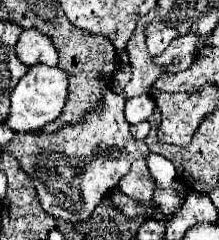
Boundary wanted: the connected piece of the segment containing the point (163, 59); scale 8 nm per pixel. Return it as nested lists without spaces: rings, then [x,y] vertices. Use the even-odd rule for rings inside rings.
[[[185,34],[185,36],[179,36],[175,38],[167,50],[163,54],[159,54],[155,58],[155,62],[159,66],[165,66],[167,72],[181,72],[181,70],[187,70],[193,62],[193,50],[201,44],[203,40],[197,38],[195,34]],[[171,62],[177,62],[177,64],[171,64]]]

